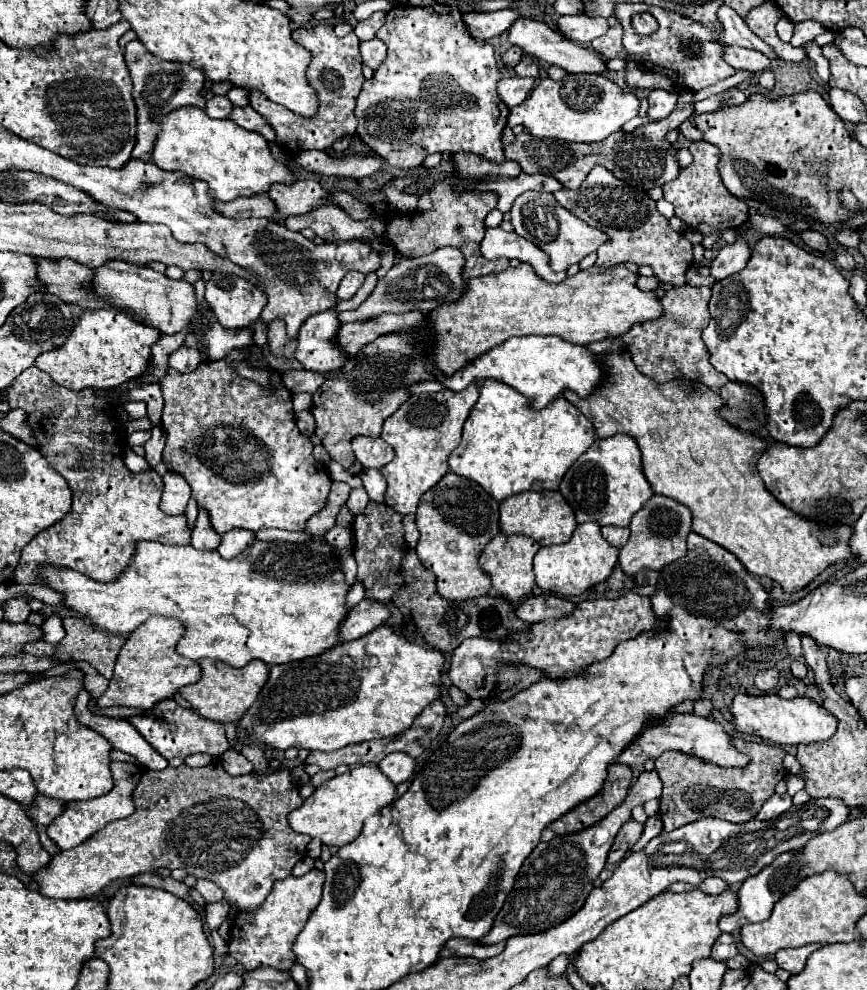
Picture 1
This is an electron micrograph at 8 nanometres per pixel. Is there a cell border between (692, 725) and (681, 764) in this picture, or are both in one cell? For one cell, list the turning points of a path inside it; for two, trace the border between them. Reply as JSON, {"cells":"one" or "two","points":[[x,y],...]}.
{"cells":"two","points":[[655,760],[667,751],[678,751],[683,753],[683,755],[696,757],[701,761],[705,761],[705,763],[712,763],[717,767],[737,768]]}

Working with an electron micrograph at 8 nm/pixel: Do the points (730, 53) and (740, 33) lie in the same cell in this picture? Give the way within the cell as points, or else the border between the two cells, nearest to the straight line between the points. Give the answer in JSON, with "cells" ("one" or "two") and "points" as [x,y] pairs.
{"cells":"two","points":[[728,46],[738,45],[747,49],[760,51],[761,53],[763,53],[763,55],[766,55],[770,60],[772,60]]}

